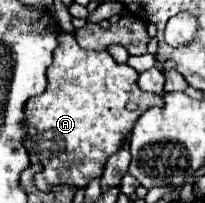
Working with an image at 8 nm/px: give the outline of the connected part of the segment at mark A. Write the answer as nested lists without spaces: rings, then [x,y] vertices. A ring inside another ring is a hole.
[[[70,33],[58,35],[54,63],[46,73],[46,91],[28,99],[24,109],[24,149],[32,163],[56,169],[64,185],[86,187],[94,177],[100,177],[106,159],[130,137],[136,119],[146,109],[164,105],[162,95],[138,89],[138,73],[130,65],[118,65],[108,51],[82,49]],[[128,105],[136,105],[136,109],[128,109]]]

